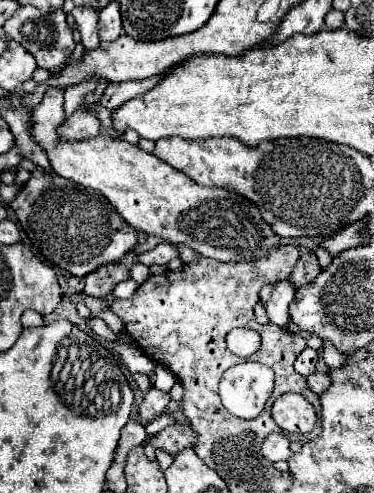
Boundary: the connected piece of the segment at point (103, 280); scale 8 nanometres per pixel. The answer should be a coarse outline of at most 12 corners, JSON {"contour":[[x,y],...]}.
{"contour":[[120,262],[86,274],[84,292],[104,298],[130,270]]}

